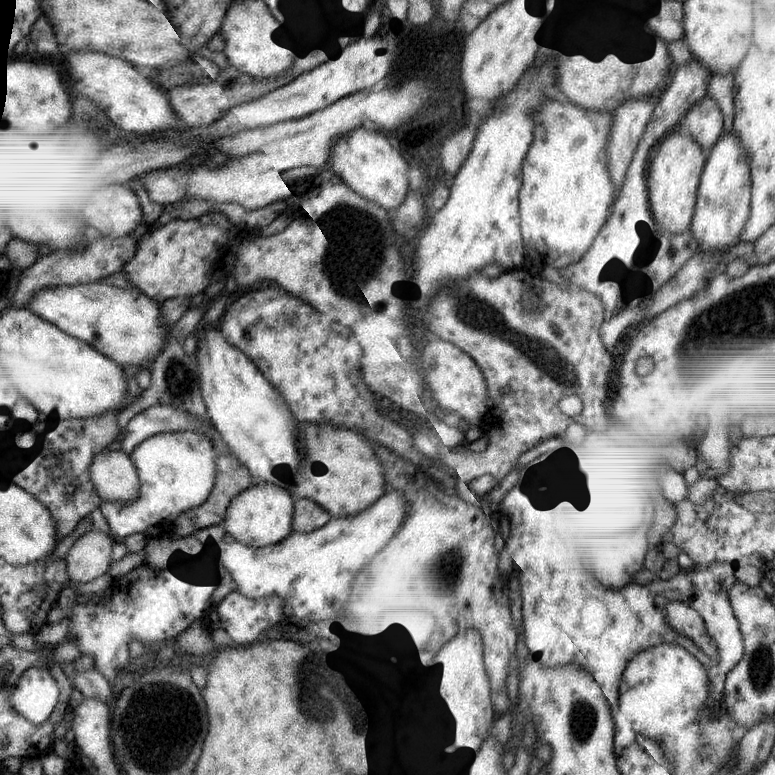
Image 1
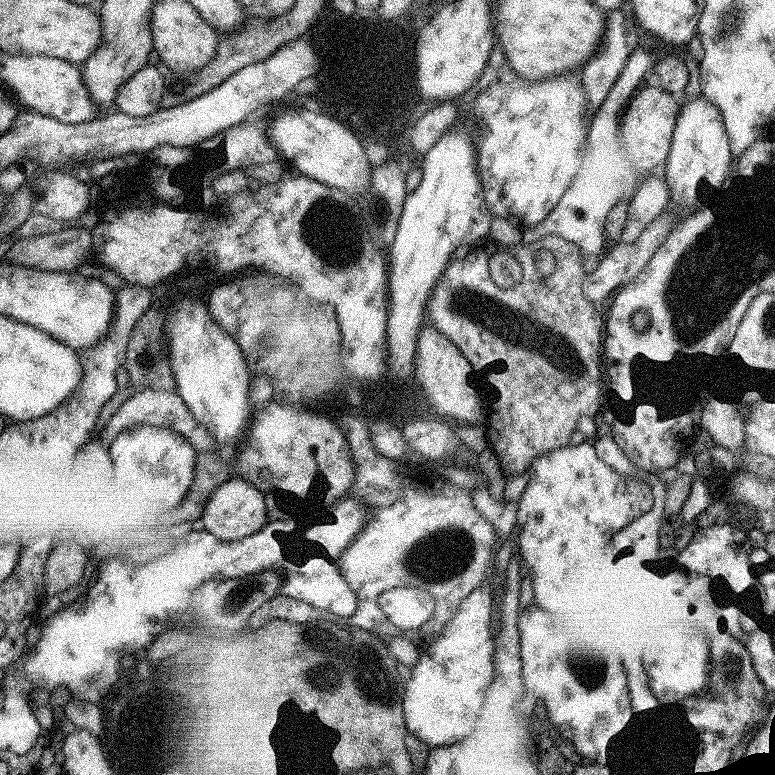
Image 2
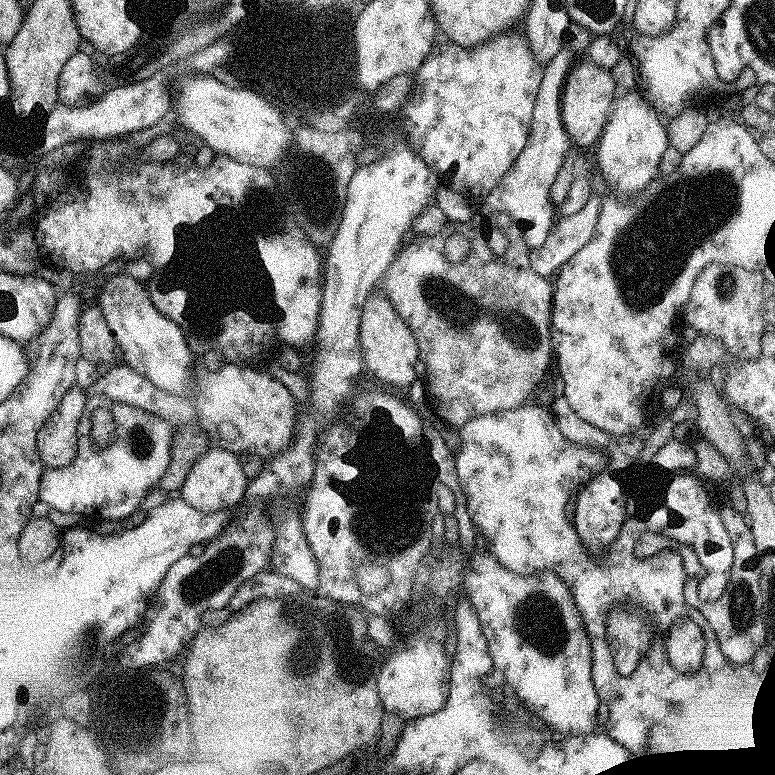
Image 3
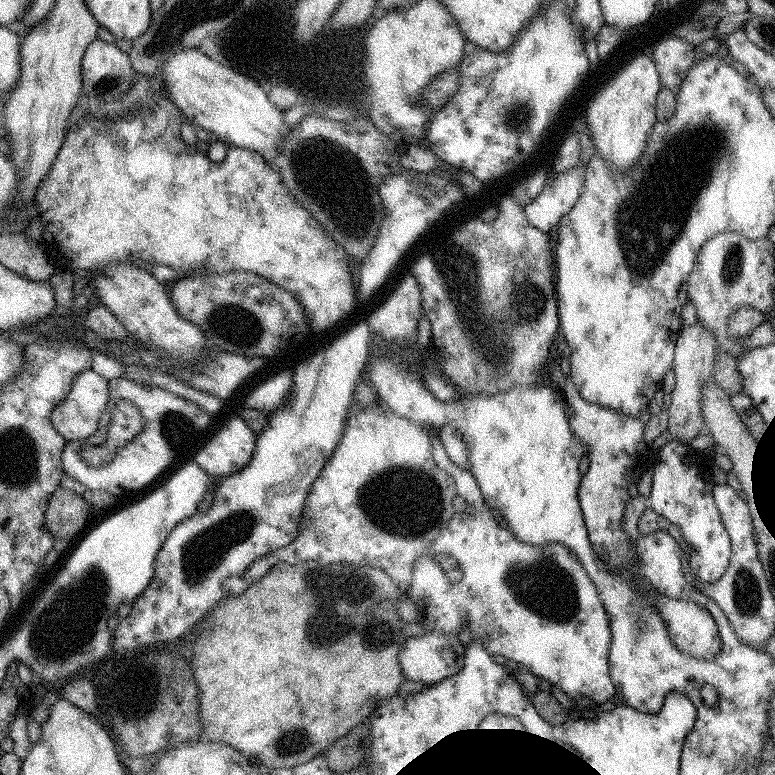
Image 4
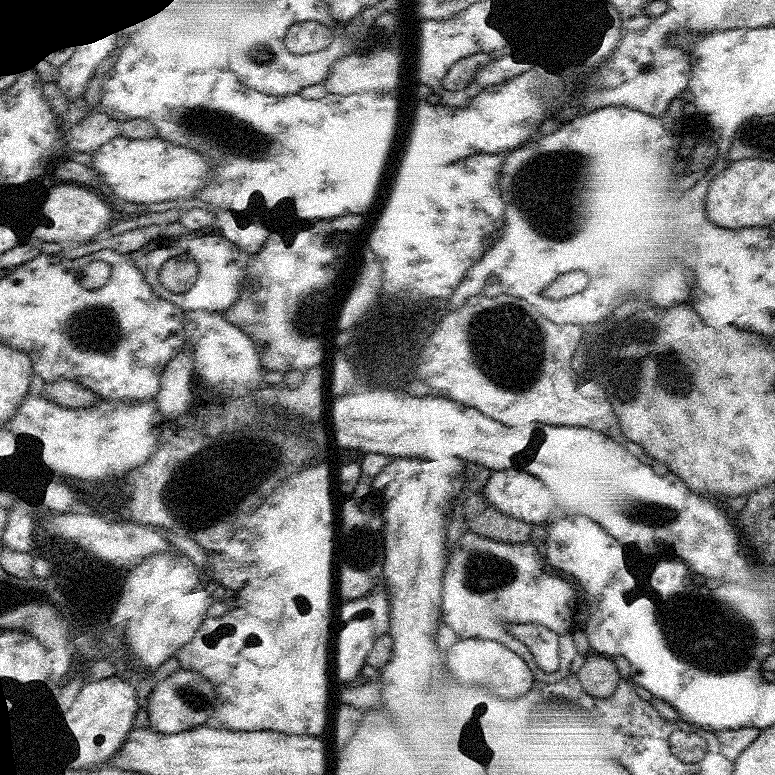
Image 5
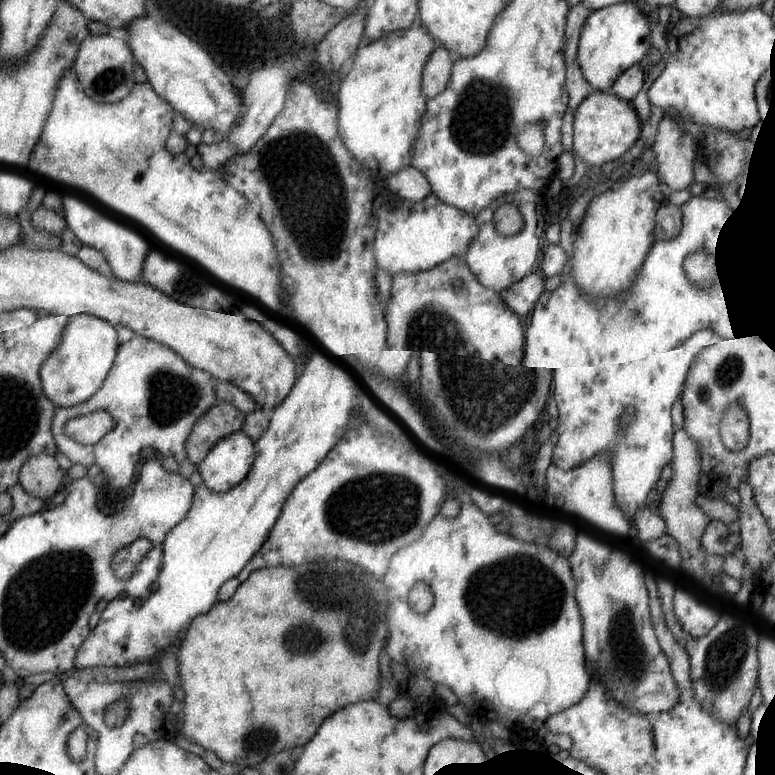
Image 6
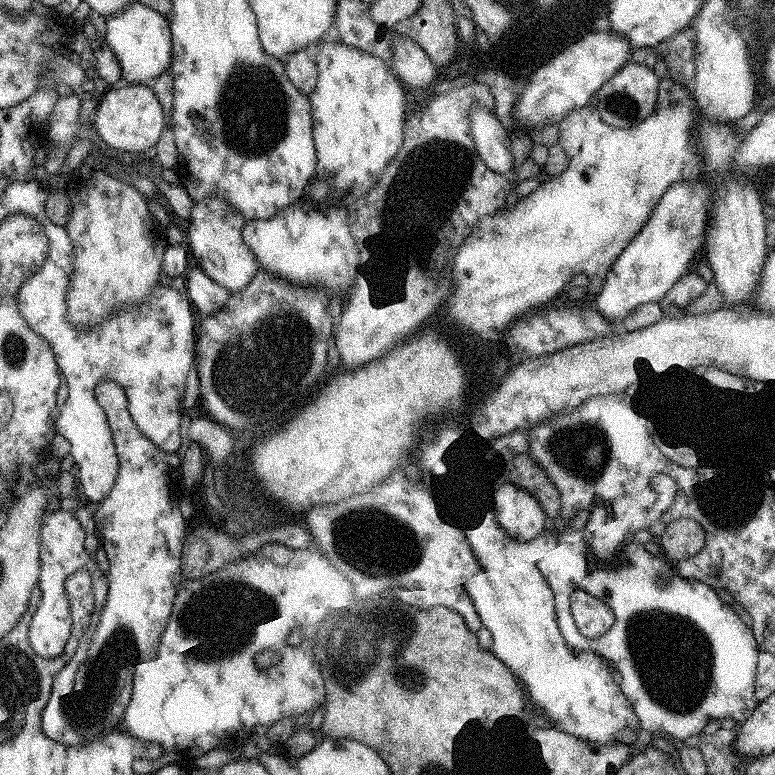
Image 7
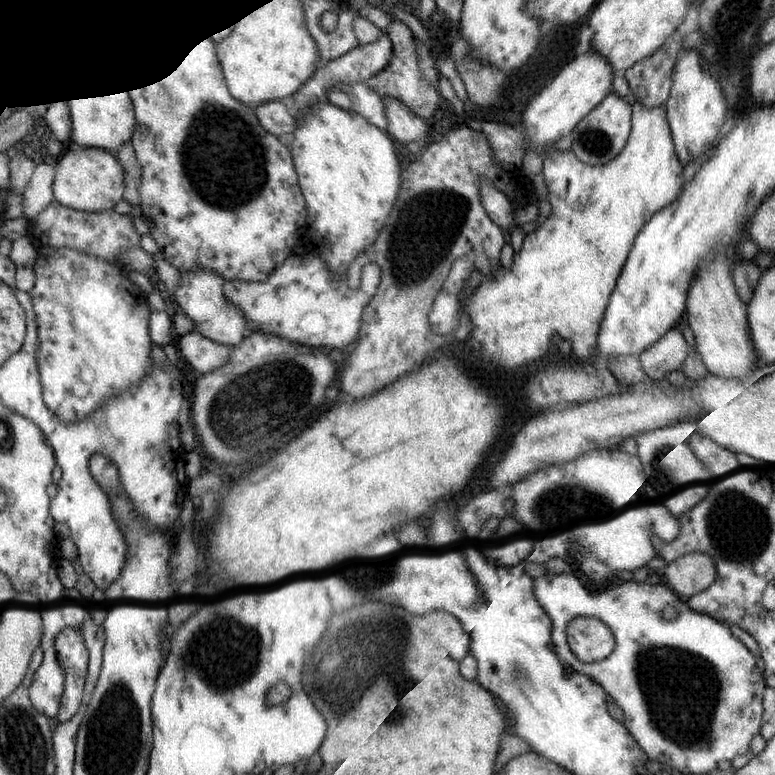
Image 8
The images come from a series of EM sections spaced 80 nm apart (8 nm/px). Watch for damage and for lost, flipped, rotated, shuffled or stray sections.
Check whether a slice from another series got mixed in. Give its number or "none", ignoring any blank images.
none

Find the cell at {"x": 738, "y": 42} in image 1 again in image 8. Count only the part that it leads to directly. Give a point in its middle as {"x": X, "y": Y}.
{"x": 103, "y": 117}

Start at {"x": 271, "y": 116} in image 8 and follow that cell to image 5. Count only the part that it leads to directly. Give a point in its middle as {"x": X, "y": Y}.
{"x": 69, "y": 394}

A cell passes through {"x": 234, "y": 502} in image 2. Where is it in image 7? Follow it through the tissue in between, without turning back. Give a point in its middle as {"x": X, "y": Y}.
{"x": 515, "y": 510}

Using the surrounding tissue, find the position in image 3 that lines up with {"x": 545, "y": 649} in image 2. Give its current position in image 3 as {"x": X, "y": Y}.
{"x": 507, "y": 615}

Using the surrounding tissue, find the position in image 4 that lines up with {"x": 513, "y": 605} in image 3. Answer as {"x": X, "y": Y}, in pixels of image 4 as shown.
{"x": 528, "y": 583}

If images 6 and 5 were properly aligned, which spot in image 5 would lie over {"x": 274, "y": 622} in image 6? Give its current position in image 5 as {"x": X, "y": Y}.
{"x": 667, "y": 406}

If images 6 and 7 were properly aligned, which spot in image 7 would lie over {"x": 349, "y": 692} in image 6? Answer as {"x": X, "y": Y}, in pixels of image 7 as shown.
{"x": 357, "y": 730}

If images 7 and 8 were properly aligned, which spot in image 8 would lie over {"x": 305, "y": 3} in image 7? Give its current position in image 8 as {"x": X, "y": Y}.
{"x": 275, "y": 54}

